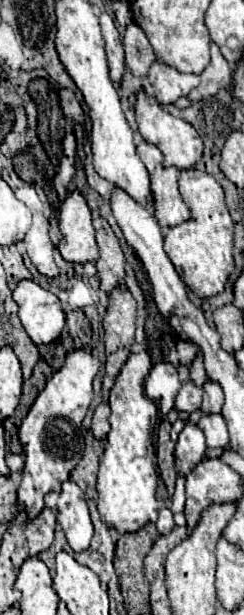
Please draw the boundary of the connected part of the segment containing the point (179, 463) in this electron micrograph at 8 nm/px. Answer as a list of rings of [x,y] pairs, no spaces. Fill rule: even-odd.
[[[187,424],[179,434],[179,440],[173,450],[177,476],[189,476],[193,468],[205,458],[205,450],[205,434],[199,430],[199,426]]]

